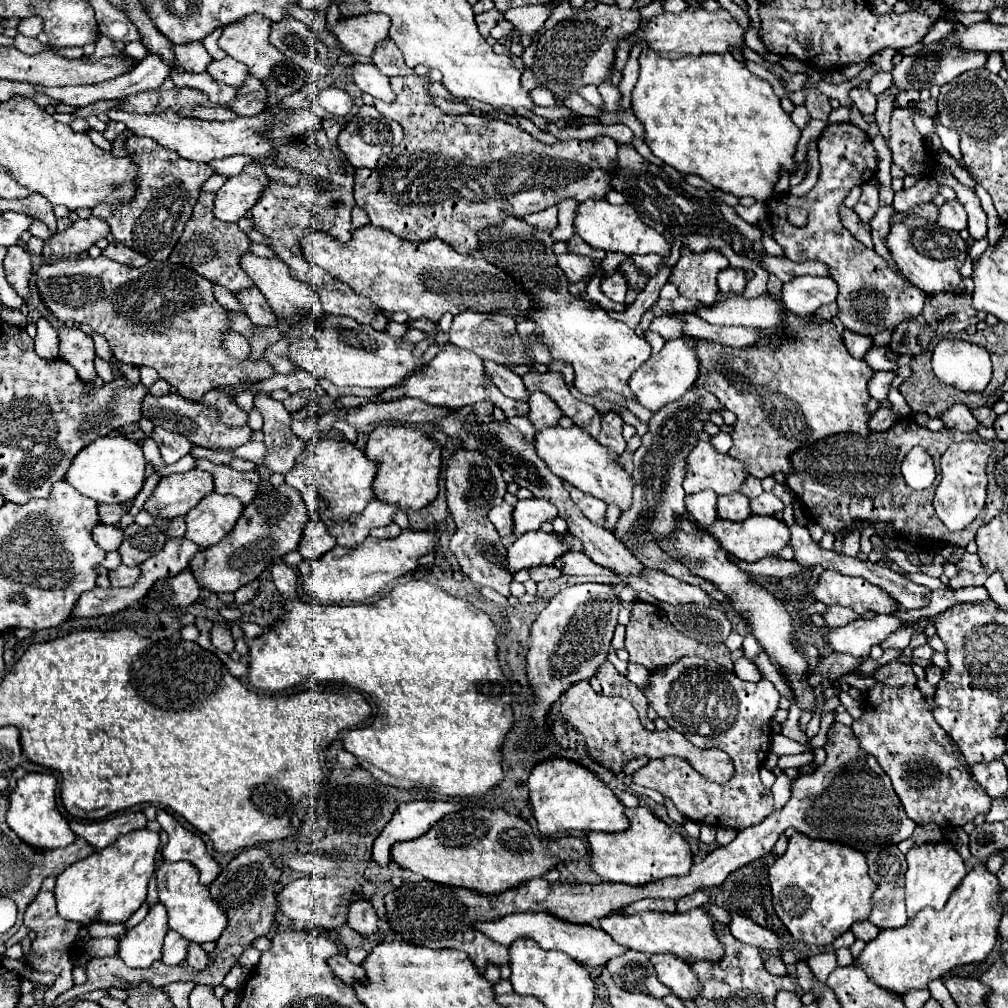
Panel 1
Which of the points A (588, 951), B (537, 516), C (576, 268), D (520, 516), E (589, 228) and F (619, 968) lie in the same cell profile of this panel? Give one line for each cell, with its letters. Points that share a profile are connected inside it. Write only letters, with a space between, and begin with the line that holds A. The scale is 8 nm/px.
A
B D
C
E
F

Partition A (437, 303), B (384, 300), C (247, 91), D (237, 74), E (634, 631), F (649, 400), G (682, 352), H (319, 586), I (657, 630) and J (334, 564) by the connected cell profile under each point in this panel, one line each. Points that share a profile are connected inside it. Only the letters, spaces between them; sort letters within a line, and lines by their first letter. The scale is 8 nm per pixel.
A B
C
D
E I
F G
H J

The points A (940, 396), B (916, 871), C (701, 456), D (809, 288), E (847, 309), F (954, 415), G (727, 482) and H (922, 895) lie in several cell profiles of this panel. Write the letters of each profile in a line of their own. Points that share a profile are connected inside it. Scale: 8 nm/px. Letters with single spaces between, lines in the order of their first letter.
A
B H
C G
D
E
F

